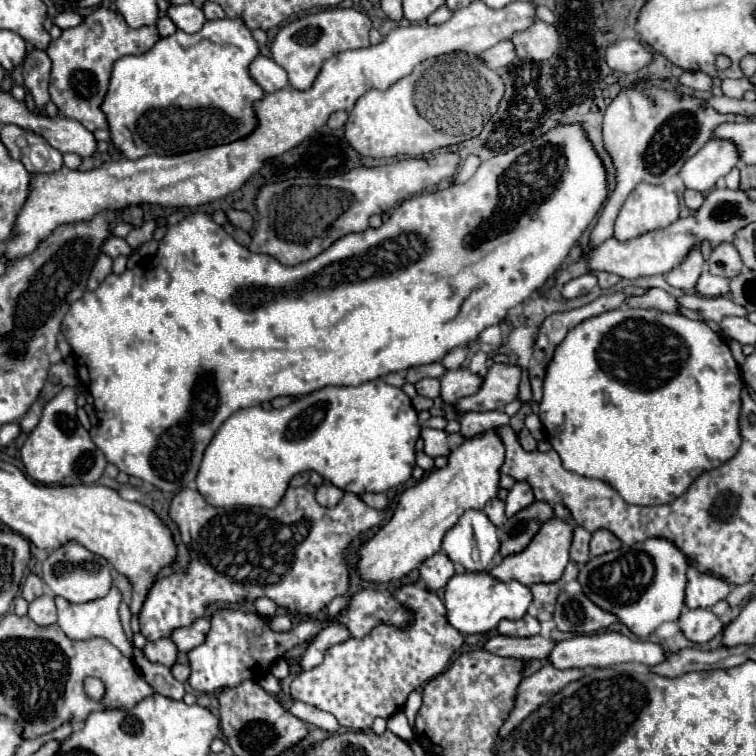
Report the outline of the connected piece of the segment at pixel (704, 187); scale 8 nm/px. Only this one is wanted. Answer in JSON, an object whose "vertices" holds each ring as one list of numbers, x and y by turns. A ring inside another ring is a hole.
{"vertices":[[713,137,707,141,681,169,681,177,687,189,701,193,715,187,717,179,725,177,739,161,739,149,733,141]]}

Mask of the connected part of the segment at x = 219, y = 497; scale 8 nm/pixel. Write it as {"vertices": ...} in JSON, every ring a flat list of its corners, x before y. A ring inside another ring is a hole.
{"vertices":[[383,379,355,387,323,387,283,409,265,411,263,407,249,407,241,409,241,413,233,413,205,449,197,473,197,489,213,507,277,507,293,475,301,471,317,471,323,479,343,491,357,495,363,491,381,493,411,477,419,431,421,427,411,399,399,387,383,383]]}

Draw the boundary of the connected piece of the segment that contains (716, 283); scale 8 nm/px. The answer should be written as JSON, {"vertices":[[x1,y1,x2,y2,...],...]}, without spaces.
{"vertices":[[703,271,695,289,705,297,723,297,729,293,729,281,725,277,717,277,711,275,709,271]]}

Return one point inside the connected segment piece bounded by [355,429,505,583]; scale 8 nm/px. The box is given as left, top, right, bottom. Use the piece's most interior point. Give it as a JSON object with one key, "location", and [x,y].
{"location":[425,512]}

